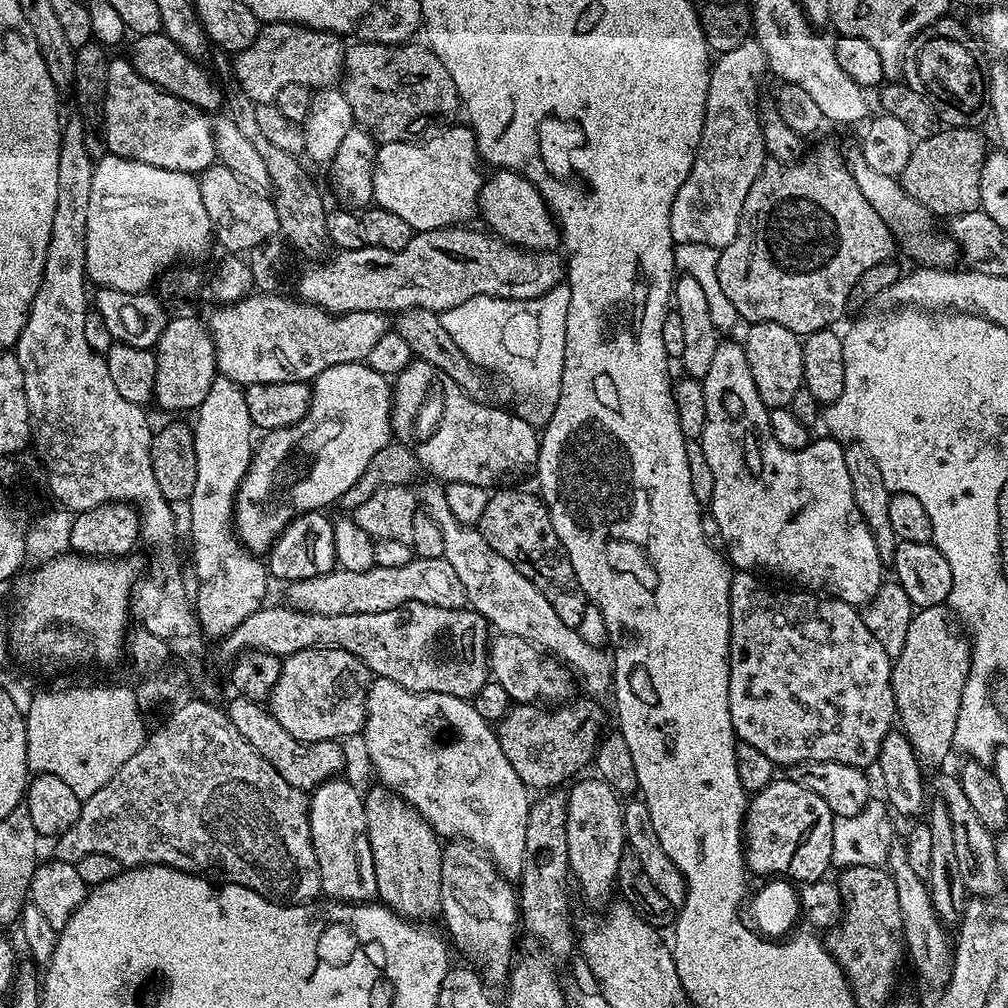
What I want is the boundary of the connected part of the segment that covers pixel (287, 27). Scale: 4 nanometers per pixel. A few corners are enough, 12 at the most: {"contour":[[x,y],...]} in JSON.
{"contour":[[268,22],[235,53],[255,104],[290,82],[319,90],[344,71],[341,37]]}

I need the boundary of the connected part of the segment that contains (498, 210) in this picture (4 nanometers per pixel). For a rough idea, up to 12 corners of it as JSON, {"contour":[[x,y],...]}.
{"contour":[[496,170],[478,212],[517,248],[561,243],[552,209],[525,176]]}

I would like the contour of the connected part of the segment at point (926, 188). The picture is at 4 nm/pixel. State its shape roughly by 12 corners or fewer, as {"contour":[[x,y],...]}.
{"contour":[[946,126],[917,141],[900,175],[929,213],[977,211],[988,146]]}

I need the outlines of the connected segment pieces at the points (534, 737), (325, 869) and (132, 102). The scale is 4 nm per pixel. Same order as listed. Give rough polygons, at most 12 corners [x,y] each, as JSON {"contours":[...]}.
{"contours":[[[595,699],[513,703],[496,736],[529,789],[567,785],[605,731]],[[311,789],[308,825],[320,891],[377,899],[361,789]],[[109,59],[113,156],[199,174],[217,163],[209,113]]]}

